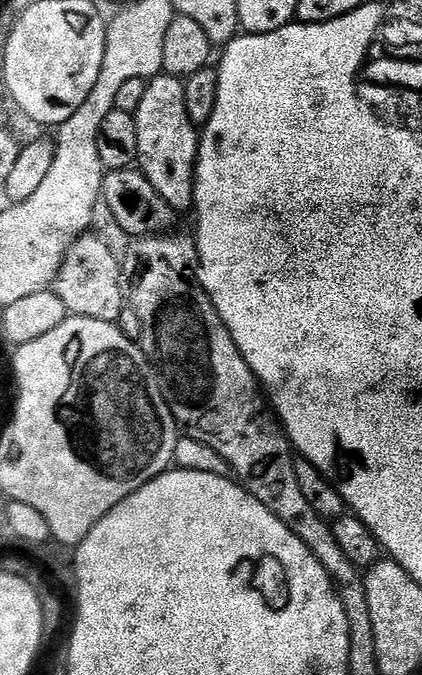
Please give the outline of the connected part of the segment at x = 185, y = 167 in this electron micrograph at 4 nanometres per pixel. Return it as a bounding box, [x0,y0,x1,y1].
[134,74,200,214]

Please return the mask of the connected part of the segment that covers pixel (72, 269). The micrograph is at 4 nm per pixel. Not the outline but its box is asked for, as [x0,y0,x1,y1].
[58,234,130,321]

